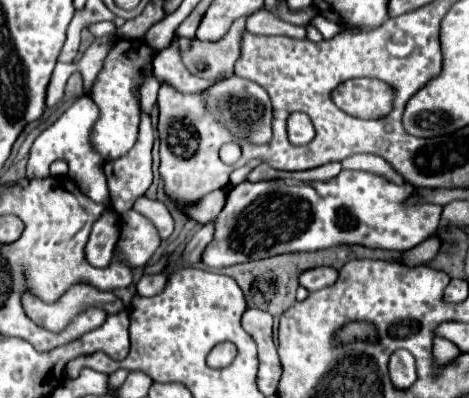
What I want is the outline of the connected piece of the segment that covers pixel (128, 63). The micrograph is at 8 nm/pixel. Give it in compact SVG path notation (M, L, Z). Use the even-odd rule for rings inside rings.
M117 38L105 58L105 66L97 74L93 86L87 90L89 98L99 106L99 118L91 132L91 144L101 154L103 160L117 160L135 146L137 128L141 120L141 110L139 110L141 80L145 80L145 76L153 72L153 58L157 54L159 50L151 48L143 40ZM125 52L135 52L135 56L127 56Z

